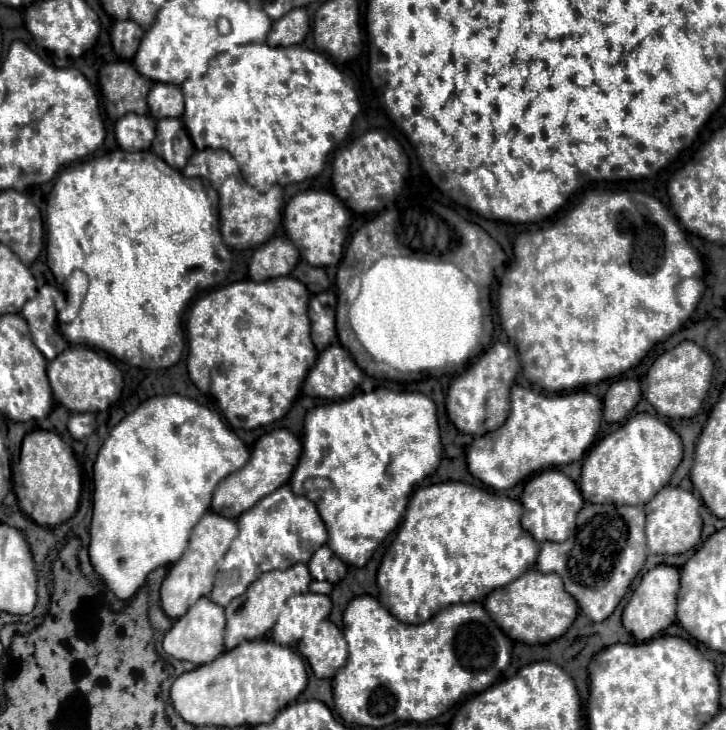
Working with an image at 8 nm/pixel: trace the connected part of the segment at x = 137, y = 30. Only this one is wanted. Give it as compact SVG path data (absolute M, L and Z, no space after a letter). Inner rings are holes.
M117 20L111 30L114 52L117 52L117 56L121 56L123 60L133 60L135 50L143 40L143 34L145 34L143 28L133 20Z

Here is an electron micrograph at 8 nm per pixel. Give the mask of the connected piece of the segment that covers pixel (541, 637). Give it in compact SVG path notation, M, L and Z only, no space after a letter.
M529 570L515 582L493 590L485 600L485 610L499 628L513 640L523 644L549 644L561 638L577 618L577 602L565 592L563 580L557 574Z

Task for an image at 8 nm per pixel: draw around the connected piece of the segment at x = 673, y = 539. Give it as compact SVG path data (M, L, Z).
M665 486L659 494L645 504L647 514L647 544L651 554L683 554L701 540L701 516L699 498L679 486Z

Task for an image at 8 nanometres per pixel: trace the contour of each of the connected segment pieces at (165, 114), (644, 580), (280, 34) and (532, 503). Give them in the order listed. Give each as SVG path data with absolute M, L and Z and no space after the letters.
M155 84L147 96L153 118L179 118L183 114L183 92L175 84Z
M661 564L645 572L635 584L631 600L623 612L623 626L627 628L627 632L631 632L637 640L645 642L651 640L655 634L663 632L667 626L671 626L675 622L677 590L679 590L679 568Z
M303 8L291 10L283 18L273 22L273 28L267 36L269 46L295 46L305 40L309 32L309 16Z
M545 470L533 476L521 494L521 504L525 508L521 526L539 542L565 542L575 532L577 512L583 508L583 496L579 494L577 484L559 470Z

